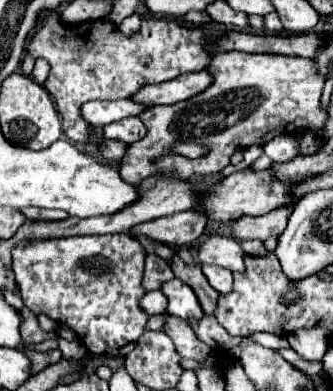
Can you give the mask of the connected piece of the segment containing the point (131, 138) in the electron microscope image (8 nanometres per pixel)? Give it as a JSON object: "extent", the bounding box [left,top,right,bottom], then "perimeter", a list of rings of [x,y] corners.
{"extent":[103,120,147,145],"perimeter":[[[121,120],[121,122],[113,122],[107,124],[103,128],[103,136],[111,138],[111,140],[119,140],[130,145],[133,142],[141,140],[147,133],[147,128],[143,126],[141,120]]]}

